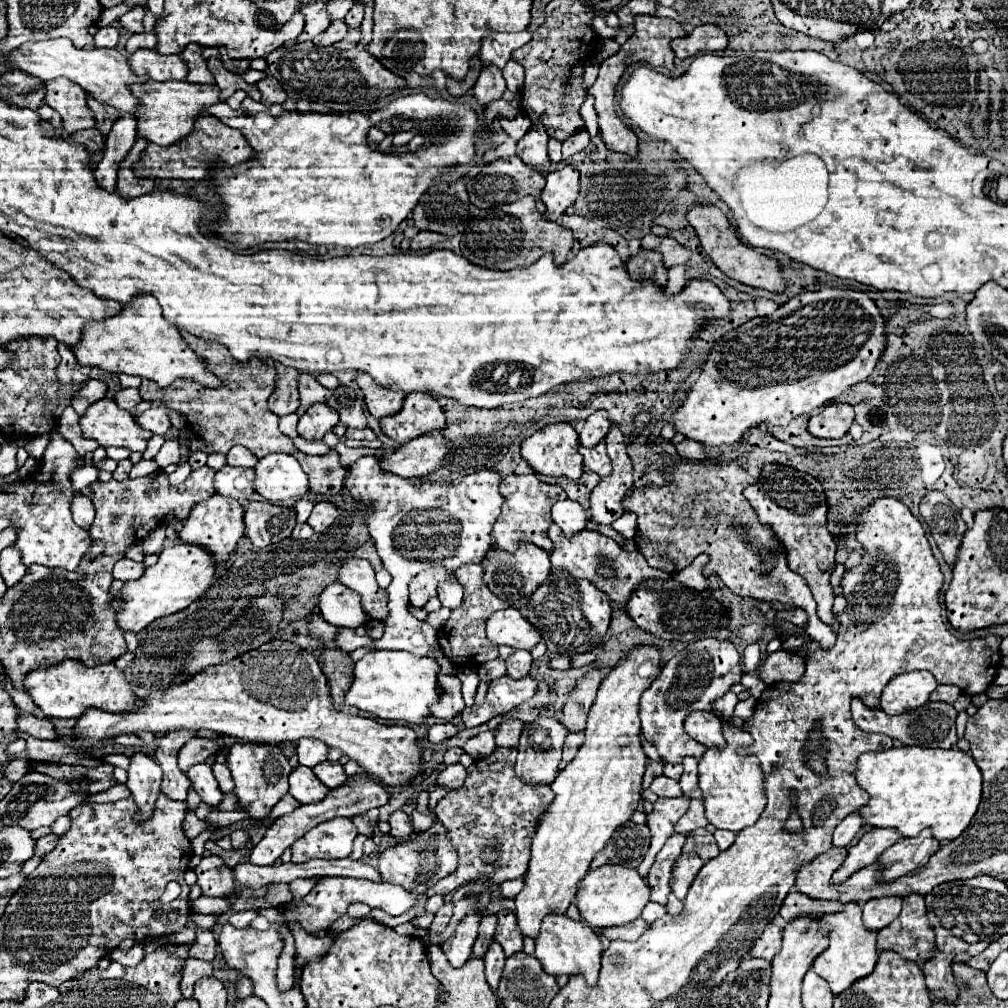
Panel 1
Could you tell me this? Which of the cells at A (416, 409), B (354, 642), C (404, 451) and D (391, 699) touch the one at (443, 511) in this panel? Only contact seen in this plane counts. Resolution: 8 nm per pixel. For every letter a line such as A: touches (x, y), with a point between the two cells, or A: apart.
A: apart
B: touches (363, 647)
C: touches (396, 473)
D: touches (394, 650)

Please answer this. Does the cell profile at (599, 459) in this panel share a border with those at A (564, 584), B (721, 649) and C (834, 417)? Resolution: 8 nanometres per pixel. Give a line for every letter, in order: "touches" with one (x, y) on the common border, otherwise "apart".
A: apart
B: apart
C: apart

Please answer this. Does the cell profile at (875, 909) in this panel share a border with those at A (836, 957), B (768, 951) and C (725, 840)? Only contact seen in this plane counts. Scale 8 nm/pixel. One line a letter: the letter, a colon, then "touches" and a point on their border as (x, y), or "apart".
A: touches (863, 922)
B: apart
C: apart

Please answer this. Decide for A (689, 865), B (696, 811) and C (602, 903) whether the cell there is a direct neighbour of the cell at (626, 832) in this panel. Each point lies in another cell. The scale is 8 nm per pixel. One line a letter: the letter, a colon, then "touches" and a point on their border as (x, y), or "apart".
A: apart
B: apart
C: touches (615, 864)

